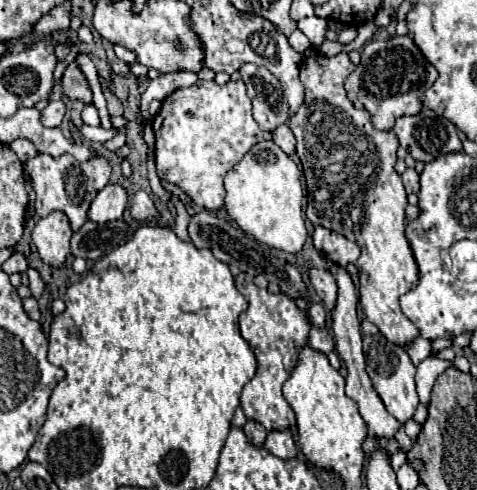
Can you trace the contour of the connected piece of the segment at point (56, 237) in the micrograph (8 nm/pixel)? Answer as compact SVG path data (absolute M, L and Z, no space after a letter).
M52 212L50 216L40 218L32 232L32 240L40 258L54 268L64 268L66 258L70 256L70 238L70 222L66 214L60 212Z

